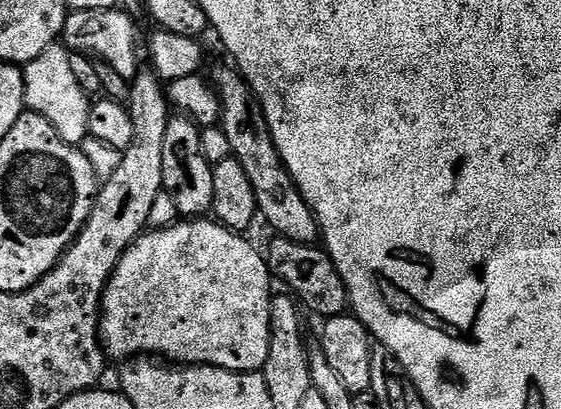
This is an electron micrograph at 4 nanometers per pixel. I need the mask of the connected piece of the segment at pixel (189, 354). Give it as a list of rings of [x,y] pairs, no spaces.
[[[184,218],[166,228],[145,231],[122,254],[104,291],[100,339],[105,353],[119,362],[151,354],[180,366],[260,372],[272,337],[270,306],[274,276],[265,253],[261,249],[259,252],[248,238],[212,218]]]

